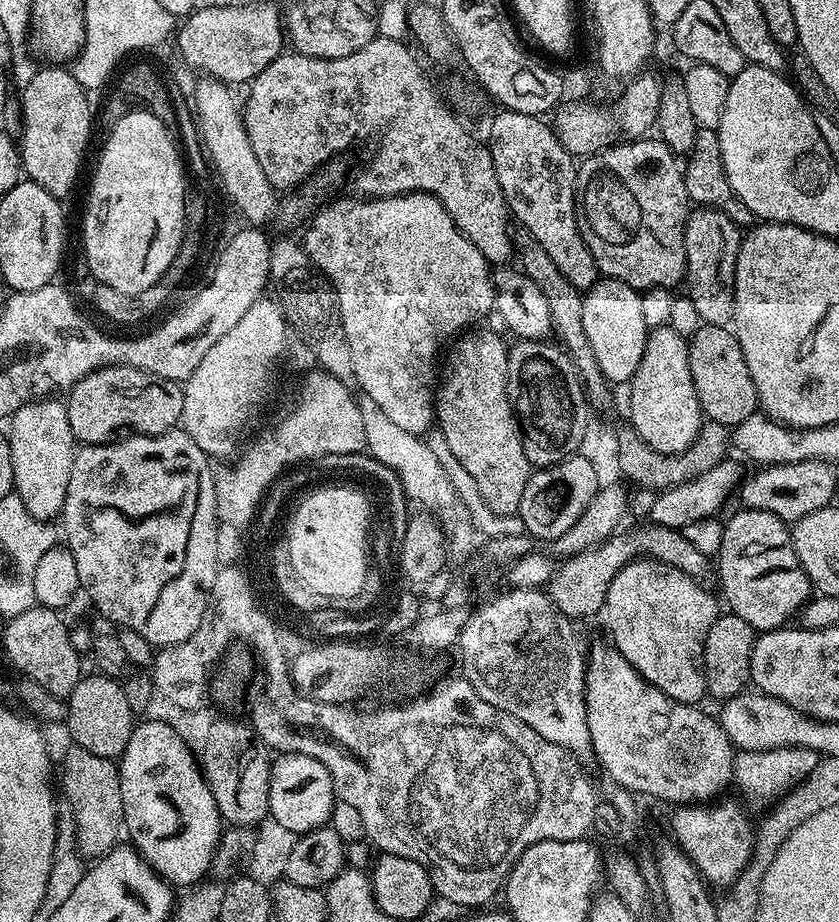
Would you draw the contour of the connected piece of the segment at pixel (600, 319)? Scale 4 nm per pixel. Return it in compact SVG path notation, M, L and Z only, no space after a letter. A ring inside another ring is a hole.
M600 278L583 293L583 299L582 313L587 341L594 350L602 374L612 386L627 385L642 362L650 331L642 315L640 292L621 280Z

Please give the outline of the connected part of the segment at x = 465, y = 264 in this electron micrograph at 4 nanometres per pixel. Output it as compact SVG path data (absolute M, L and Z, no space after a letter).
M406 192L403 196L378 196L375 198L355 198L356 200L340 200L337 204L321 207L311 217L308 229L304 232L302 245L312 263L332 282L332 289L340 303L342 326L346 330L346 342L350 342L350 358L354 362L354 374L357 385L382 406L386 418L390 418L397 426L402 426L410 434L423 437L424 431L434 424L434 389L438 384L438 364L436 355L444 343L447 345L453 338L459 337L465 330L484 322L496 306L496 288L492 284L493 269L488 260L470 242L470 238L460 231L460 227L446 214L446 206L438 198L425 192Z

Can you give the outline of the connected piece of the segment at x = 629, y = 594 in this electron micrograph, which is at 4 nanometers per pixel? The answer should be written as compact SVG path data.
M643 558L618 570L614 582L610 582L606 590L602 617L604 616L604 624L608 627L610 643L622 654L622 658L626 658L626 662L630 662L630 666L634 666L634 670L638 670L642 678L646 678L646 682L650 682L650 686L658 686L662 694L670 694L670 698L683 704L699 705L700 699L705 699L706 696L704 639L718 615L716 600L708 591L705 585L682 574L682 570L657 560Z

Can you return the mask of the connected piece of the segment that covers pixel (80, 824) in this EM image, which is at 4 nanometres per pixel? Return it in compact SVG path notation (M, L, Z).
M69 747L64 756L64 796L76 819L76 847L85 858L99 858L117 847L124 828L120 770L113 761L98 758L90 750Z

